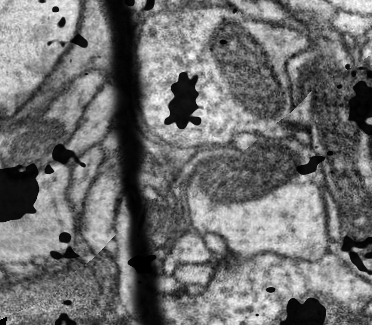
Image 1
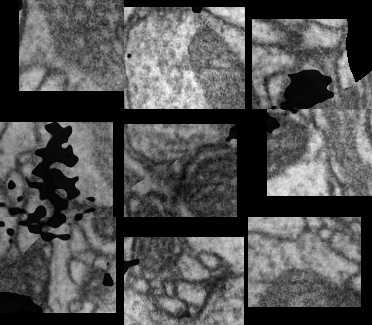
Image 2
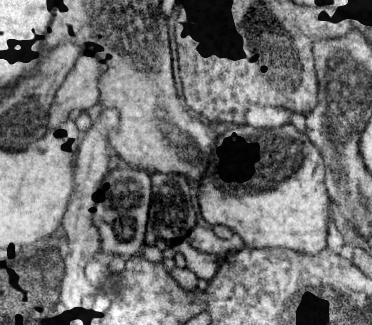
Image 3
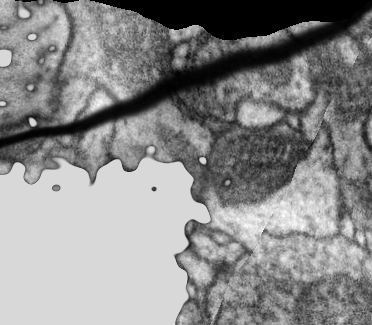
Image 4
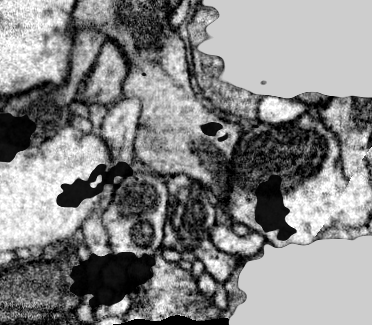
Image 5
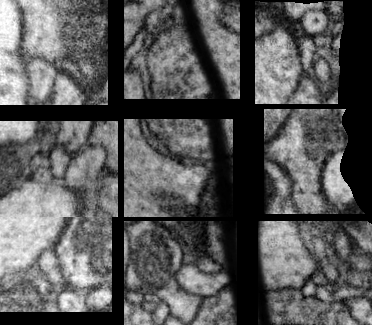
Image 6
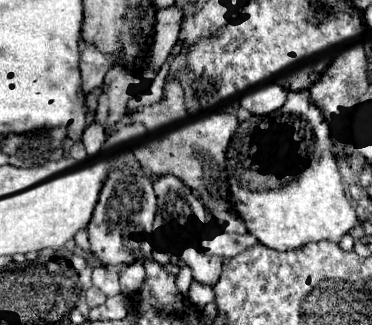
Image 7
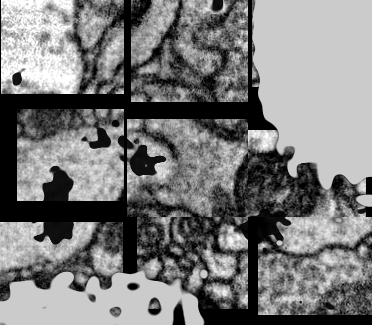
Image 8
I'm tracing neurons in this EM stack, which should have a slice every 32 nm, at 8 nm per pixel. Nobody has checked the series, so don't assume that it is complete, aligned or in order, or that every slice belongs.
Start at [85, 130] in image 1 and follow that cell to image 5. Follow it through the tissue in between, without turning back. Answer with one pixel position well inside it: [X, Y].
[103, 88]

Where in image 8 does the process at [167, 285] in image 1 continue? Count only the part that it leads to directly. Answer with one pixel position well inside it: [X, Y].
[216, 291]

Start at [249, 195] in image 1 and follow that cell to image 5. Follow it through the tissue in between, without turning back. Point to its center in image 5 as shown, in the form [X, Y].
[287, 181]

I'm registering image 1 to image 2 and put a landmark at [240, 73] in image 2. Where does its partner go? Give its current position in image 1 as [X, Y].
[266, 67]

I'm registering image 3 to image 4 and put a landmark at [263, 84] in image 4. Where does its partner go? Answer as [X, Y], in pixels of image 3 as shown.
[272, 87]

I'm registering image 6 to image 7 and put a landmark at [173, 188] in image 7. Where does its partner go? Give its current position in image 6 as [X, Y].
[149, 234]

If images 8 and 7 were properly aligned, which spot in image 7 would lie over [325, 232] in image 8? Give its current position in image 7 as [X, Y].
[311, 226]

